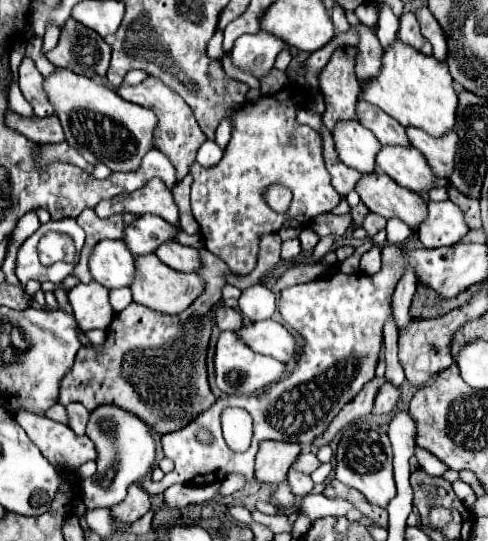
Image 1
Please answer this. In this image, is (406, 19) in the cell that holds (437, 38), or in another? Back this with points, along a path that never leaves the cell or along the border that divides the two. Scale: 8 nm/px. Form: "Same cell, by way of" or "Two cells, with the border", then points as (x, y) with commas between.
Two cells, with the border (414, 11), (416, 17), (418, 18), (418, 21), (420, 22), (420, 27), (423, 31), (425, 40), (428, 40), (432, 44), (433, 55)

